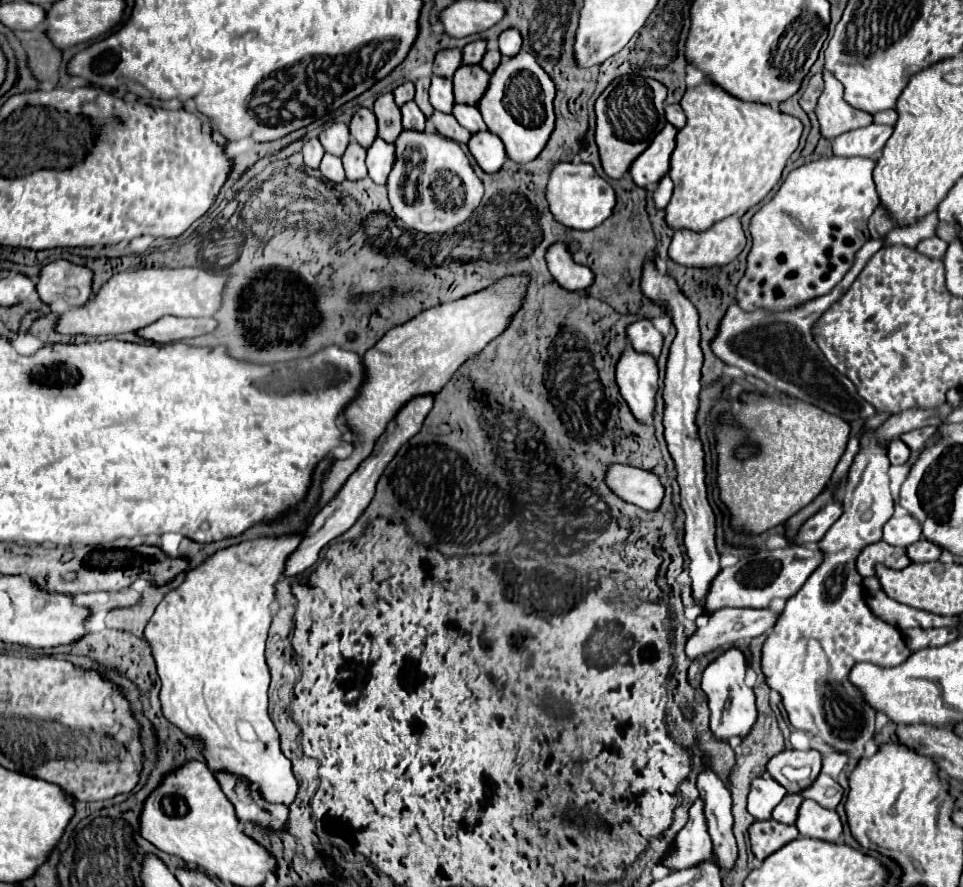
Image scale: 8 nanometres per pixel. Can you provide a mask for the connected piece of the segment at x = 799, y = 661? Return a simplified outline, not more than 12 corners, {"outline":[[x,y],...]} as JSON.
{"outline":[[862,436],[822,564],[762,648],[790,724],[866,754],[858,662],[898,666],[858,550],[894,514],[886,448]]}

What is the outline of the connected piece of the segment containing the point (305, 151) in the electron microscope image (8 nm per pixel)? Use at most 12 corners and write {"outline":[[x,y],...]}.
{"outline":[[308,138],[302,156],[308,168],[318,168],[324,148],[318,138]]}

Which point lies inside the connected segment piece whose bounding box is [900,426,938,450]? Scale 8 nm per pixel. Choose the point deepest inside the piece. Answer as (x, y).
(914, 440)

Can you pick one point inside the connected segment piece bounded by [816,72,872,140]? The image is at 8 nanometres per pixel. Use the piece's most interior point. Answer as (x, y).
(835, 116)

